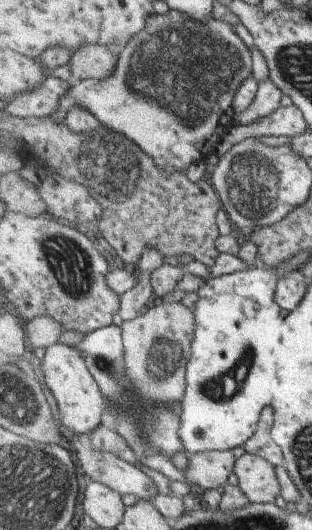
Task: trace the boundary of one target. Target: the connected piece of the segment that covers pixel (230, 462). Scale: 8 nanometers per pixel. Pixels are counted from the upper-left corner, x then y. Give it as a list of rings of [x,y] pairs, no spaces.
[[[229,451],[201,452],[188,456],[188,460],[183,476],[189,484],[200,487],[204,492],[227,486],[236,466],[235,456]]]

